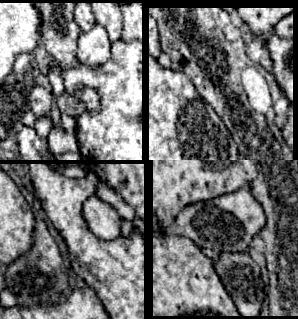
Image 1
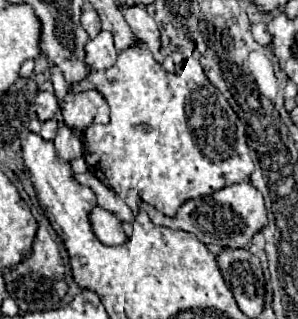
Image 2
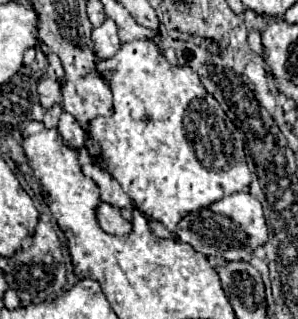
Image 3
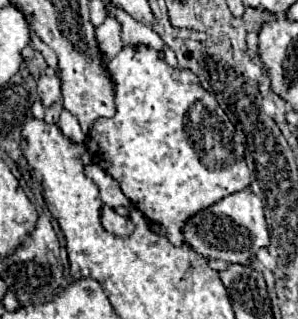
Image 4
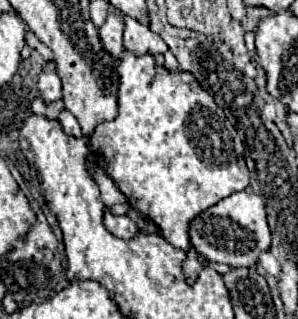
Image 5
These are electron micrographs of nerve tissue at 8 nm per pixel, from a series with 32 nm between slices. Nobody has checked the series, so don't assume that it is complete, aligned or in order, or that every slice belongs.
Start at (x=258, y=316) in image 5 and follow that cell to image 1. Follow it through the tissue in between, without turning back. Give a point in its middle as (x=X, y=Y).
(x=242, y=278)

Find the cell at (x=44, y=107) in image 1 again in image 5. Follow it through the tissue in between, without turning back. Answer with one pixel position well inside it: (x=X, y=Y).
(x=50, y=82)

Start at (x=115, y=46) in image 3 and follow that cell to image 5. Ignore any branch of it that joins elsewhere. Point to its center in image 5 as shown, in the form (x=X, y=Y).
(x=111, y=34)

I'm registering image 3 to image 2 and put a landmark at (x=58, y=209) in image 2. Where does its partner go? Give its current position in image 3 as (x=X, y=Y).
(x=60, y=199)

